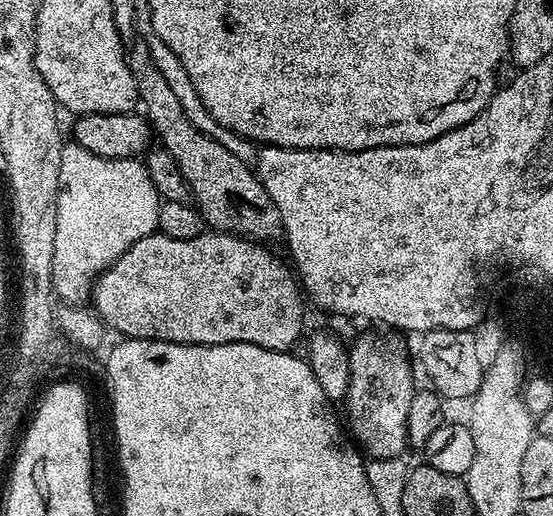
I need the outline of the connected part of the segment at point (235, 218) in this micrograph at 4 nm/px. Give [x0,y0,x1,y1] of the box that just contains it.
[127,37,285,245]

